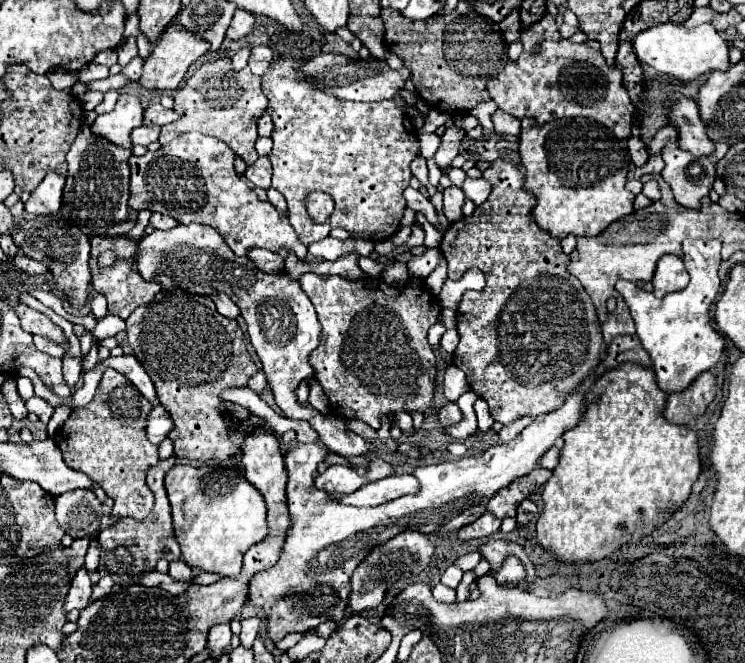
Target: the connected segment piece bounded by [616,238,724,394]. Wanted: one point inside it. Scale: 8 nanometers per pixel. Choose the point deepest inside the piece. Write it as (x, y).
(676, 330)

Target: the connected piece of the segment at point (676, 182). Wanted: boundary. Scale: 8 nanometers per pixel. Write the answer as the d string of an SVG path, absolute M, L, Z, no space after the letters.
M668 142L662 150L664 170L662 178L670 184L678 204L686 208L700 208L700 198L712 190L716 178L716 162L708 156L692 156L676 142Z

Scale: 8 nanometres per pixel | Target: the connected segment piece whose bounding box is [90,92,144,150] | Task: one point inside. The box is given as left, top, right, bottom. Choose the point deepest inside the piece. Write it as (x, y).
(115, 127)

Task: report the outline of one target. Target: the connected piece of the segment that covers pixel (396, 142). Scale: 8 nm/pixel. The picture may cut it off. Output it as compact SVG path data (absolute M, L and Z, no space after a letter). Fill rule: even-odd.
M278 56L266 74L262 76L262 90L268 96L268 108L274 122L272 140L274 148L270 152L270 162L274 168L272 188L276 188L288 202L288 220L304 244L312 244L330 234L332 228L344 228L354 238L364 240L388 240L400 230L400 220L406 208L404 190L412 178L410 162L420 154L418 130L412 118L402 112L398 100L380 102L348 102L336 96L328 96L312 86L302 76L302 60L290 56ZM308 192L328 192L334 198L334 212L326 222L314 222L304 210L304 200Z

